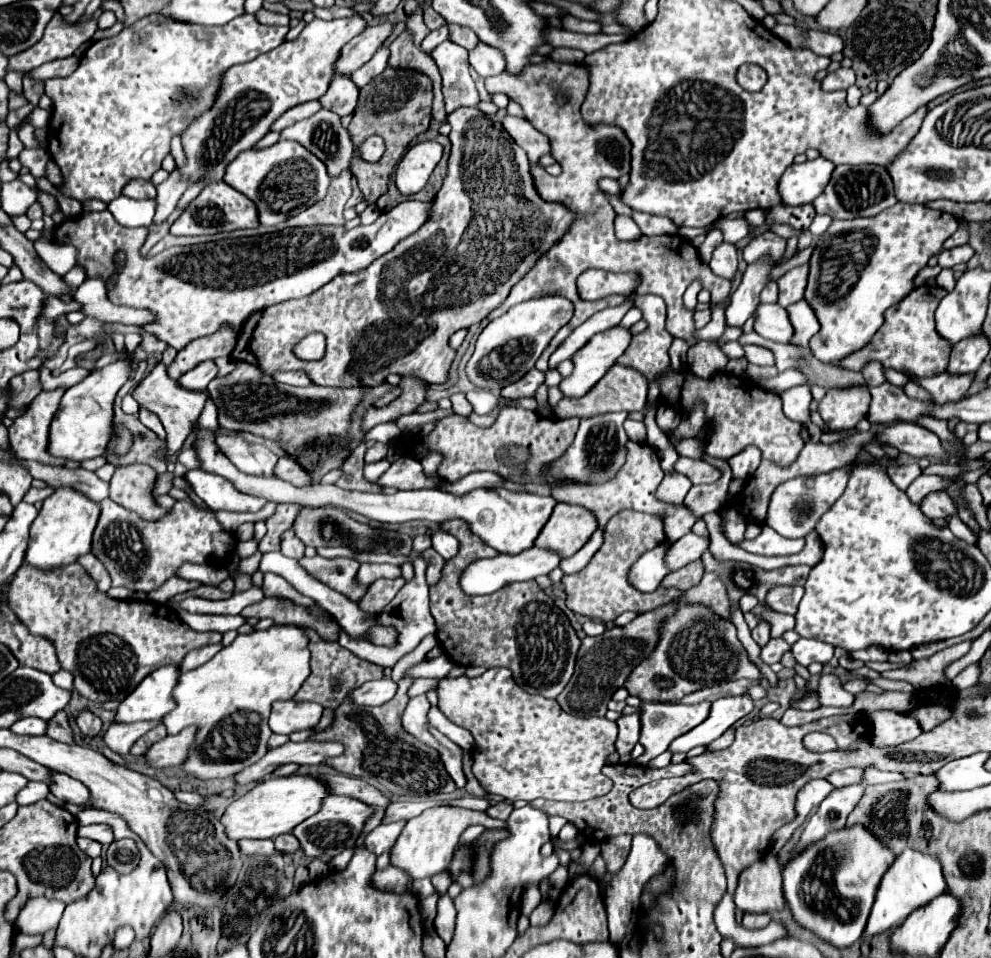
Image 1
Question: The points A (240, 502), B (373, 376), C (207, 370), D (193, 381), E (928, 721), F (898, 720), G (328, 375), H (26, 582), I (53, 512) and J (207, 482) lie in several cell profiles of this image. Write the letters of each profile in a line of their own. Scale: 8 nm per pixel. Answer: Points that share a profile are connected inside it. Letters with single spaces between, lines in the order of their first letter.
A J
B G
C D
E
F
H
I

